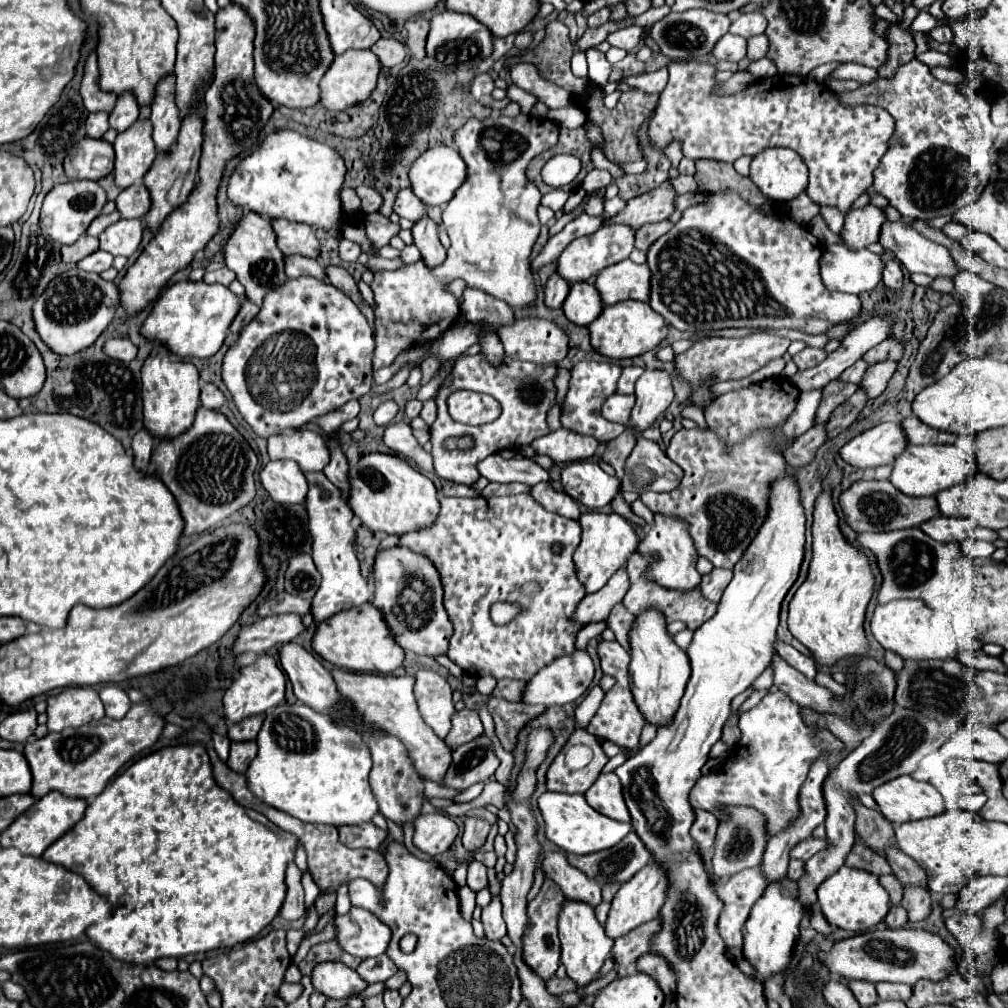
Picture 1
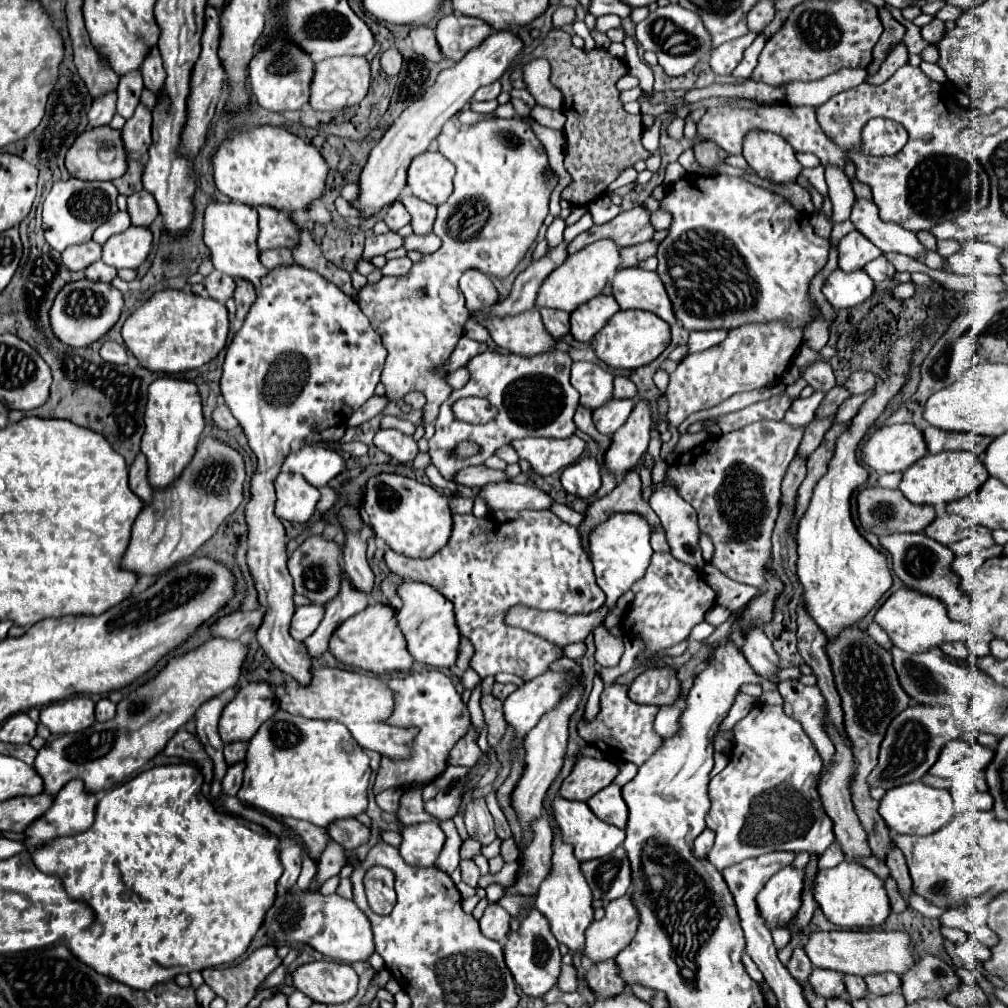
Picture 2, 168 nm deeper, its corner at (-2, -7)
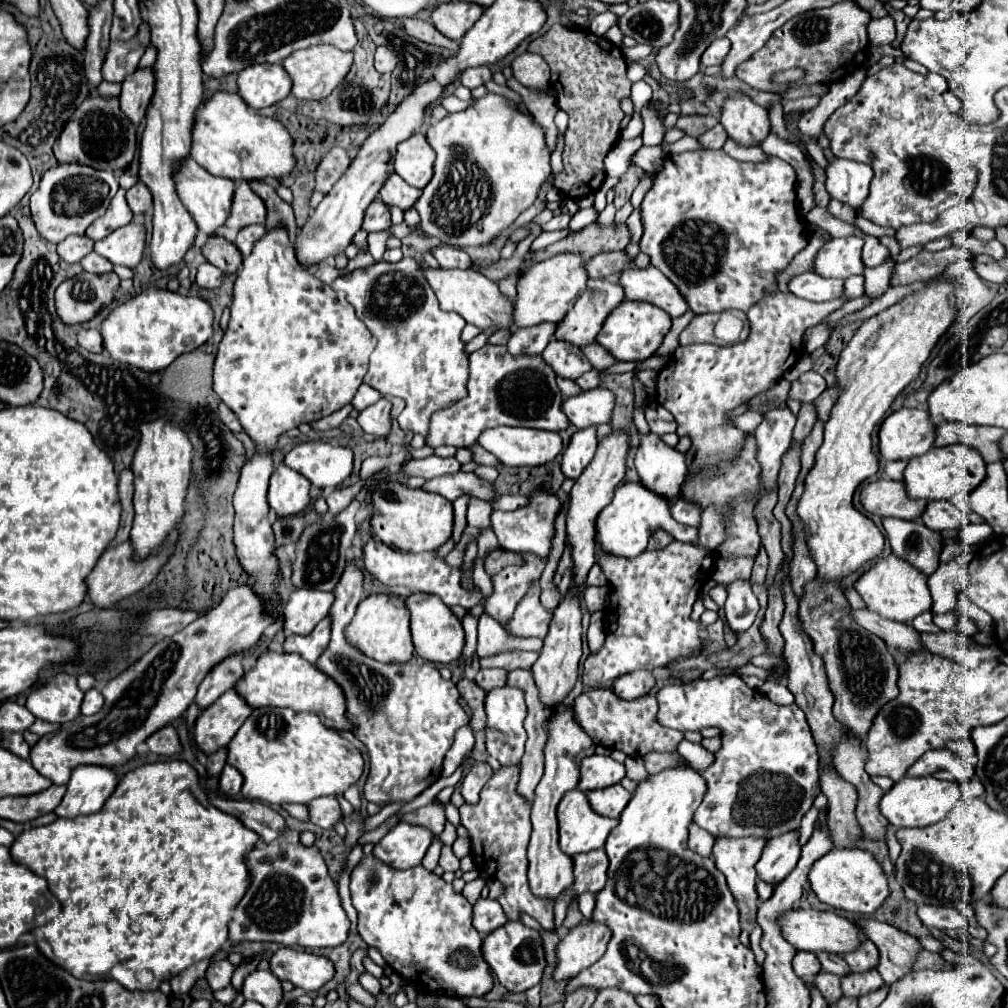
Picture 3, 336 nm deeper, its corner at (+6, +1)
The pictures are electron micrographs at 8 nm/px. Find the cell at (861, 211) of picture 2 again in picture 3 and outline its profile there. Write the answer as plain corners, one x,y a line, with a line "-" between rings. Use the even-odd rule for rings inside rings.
836,158
826,170
826,190
832,198
848,204
856,214
868,198
868,186
873,178
872,168
854,160

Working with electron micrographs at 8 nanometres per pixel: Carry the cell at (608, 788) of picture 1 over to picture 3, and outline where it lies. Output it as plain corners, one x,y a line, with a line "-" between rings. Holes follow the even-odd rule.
614,784
604,790
590,790
586,796
590,800
590,806
600,816
608,816
608,818
620,818
622,810
632,798
632,794
626,788
622,788
622,784

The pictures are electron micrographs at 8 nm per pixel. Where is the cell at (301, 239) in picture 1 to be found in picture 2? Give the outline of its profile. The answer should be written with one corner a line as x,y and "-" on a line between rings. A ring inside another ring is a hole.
256,206
258,212
258,238
256,244
260,250
268,248
294,248
298,240
298,228
290,220
288,212
280,212
268,206

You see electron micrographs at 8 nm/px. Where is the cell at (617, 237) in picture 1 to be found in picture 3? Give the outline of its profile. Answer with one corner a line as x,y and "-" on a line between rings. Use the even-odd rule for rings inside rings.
562,252
524,270
524,274
518,280
514,322
518,326
532,326
540,322
560,322
564,314
574,306
578,296
586,292
586,282
588,282
586,264
588,260
584,260
584,256
580,256
578,252

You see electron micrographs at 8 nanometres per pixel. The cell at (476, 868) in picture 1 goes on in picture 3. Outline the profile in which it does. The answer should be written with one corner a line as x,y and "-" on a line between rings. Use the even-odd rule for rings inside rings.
444,846
444,848
442,848
440,866
442,866
446,872
456,872
456,870
460,868
460,860
456,858
456,854
452,852
452,848
450,848
450,846

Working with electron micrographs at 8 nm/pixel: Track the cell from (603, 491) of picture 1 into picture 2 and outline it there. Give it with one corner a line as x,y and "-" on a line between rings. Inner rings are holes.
584,456
576,464
568,466
562,472
560,480
562,480
562,486
564,486
566,492
576,494
578,498
588,498
602,484
600,462
594,456

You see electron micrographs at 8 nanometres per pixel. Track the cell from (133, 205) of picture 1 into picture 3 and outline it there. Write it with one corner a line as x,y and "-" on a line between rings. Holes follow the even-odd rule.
136,182
128,192
126,192
128,206
134,214
144,214
148,208
152,208
152,194
142,182

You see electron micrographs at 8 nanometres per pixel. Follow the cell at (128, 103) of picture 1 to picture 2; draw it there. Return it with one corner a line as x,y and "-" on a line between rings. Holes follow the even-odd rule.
138,70
128,72
124,76
120,76
118,82
118,114
124,116
128,120
128,116
132,116
136,102
140,102
140,92
142,92
144,84
142,84
142,76

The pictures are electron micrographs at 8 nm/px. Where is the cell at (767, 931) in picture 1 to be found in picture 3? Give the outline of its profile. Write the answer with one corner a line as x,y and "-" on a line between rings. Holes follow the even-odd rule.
788,832
784,836
772,838
766,842
766,848
762,852
762,858
756,864
758,878
766,884
780,884
784,876
788,876
796,862
800,860
800,844
798,844
798,832

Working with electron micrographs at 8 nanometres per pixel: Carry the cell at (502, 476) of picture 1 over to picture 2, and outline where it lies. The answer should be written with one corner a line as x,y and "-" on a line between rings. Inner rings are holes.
468,466
468,468
462,468
460,472
456,472
456,476
452,480
462,486
480,486
480,484
488,484
492,480
508,480
508,478
502,470
490,470
486,466

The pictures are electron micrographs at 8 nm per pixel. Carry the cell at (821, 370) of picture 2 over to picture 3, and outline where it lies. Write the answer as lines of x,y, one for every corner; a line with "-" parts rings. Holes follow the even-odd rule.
810,370
810,372
804,372
800,374
798,380
792,382
792,388
790,388
790,398
794,400
800,400
800,402
812,402
820,396
820,392
826,388
826,382
824,378

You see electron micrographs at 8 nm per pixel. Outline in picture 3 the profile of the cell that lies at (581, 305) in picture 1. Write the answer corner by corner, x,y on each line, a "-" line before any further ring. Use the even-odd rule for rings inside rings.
588,280
586,292
576,300
572,310
556,328
556,340
584,346
596,342
606,316
624,300
620,284
608,280

